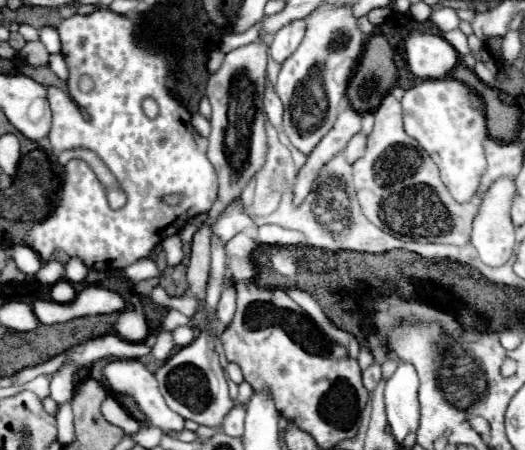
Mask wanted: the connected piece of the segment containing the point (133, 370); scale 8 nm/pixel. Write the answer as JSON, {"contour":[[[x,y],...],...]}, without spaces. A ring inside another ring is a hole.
{"contour":[[[115,360],[103,370],[109,388],[115,394],[129,394],[145,412],[149,424],[163,428],[165,432],[183,430],[185,420],[179,418],[163,400],[155,376],[137,360]]]}

